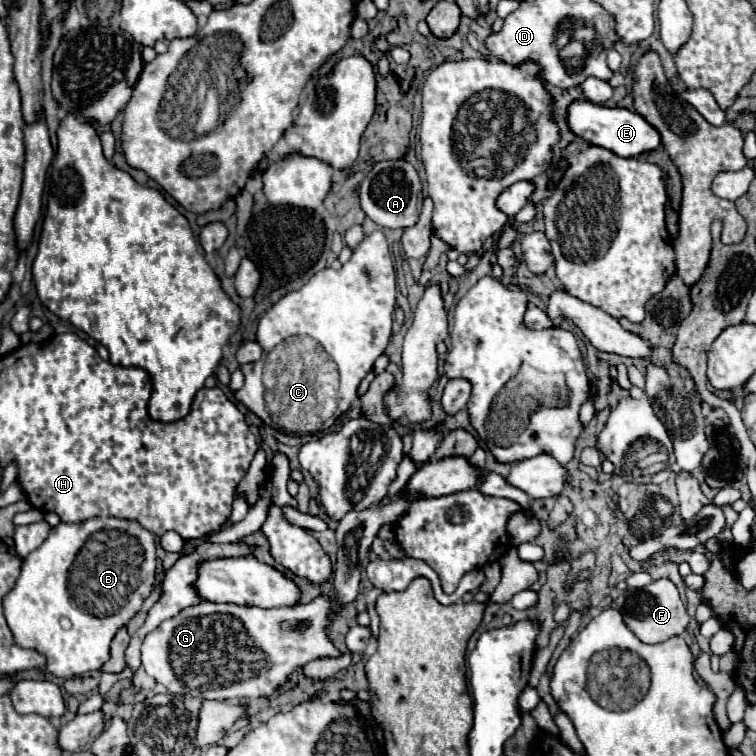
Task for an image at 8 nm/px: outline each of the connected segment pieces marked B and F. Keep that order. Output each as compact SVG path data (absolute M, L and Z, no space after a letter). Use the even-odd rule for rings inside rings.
M106 516L106 518L92 518L92 520L84 520L84 522L74 522L74 524L60 522L58 526L54 526L50 530L50 534L44 540L44 544L24 558L24 566L22 566L20 578L16 580L16 586L4 598L4 616L6 616L6 622L8 622L10 630L12 630L12 634L14 634L14 642L18 646L24 646L24 648L40 650L46 656L46 670L50 674L60 676L60 678L82 676L84 672L100 670L110 660L110 642L112 642L114 634L118 632L120 626L128 624L138 614L138 610L142 608L144 600L152 594L154 574L156 574L156 540L154 540L154 534L150 530L146 530L140 522L136 522L136 520L120 520L120 518L110 518L110 516ZM110 534L122 536L122 538L118 538L118 540L114 538L112 540Z
M666 578L652 580L648 586L640 590L630 590L626 604L622 608L622 616L624 616L626 626L646 644L658 644L658 642L668 640L670 636L682 634L690 622L690 616L678 594L678 588Z

